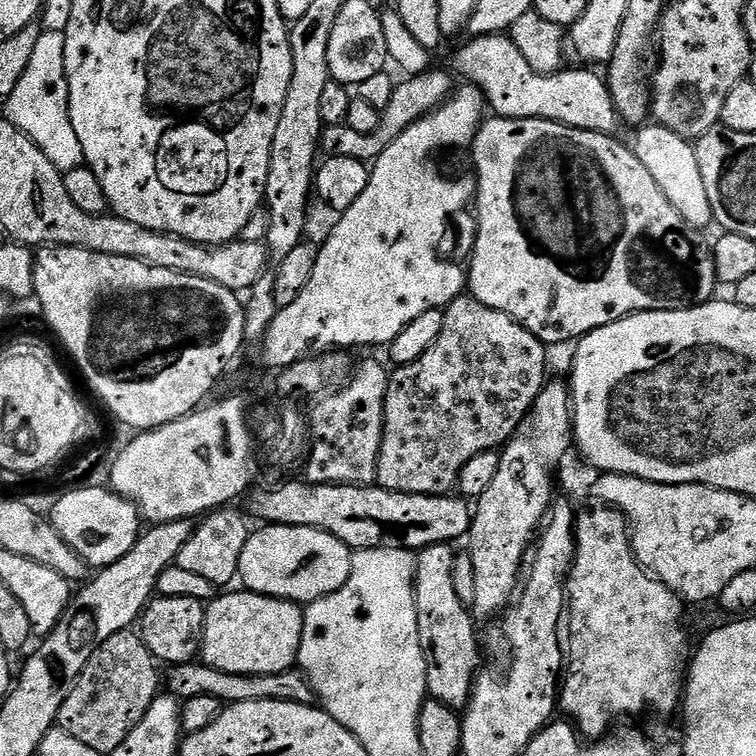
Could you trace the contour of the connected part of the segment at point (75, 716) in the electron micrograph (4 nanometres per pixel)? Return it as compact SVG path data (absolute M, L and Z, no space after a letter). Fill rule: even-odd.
M129 630L106 638L86 662L86 670L78 674L78 682L62 702L58 726L78 738L90 750L111 754L130 738L130 730L142 722L146 710L162 692L162 672L152 651L144 645L139 631ZM157 668L157 669L156 669Z

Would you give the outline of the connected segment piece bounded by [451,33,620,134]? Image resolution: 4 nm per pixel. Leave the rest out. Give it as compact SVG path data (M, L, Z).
M503 33L473 37L466 42L453 56L451 71L480 88L495 115L515 120L558 121L574 129L609 134L619 125L607 81L592 73L595 71L564 68L553 75L539 75L528 65L510 36Z

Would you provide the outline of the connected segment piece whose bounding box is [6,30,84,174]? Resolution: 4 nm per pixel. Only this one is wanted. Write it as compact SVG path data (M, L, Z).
M41 31L34 54L26 66L26 74L18 78L14 94L6 105L6 119L24 132L50 158L53 166L61 172L69 172L84 164L82 142L74 134L68 109L68 83L66 82L66 38L63 32Z

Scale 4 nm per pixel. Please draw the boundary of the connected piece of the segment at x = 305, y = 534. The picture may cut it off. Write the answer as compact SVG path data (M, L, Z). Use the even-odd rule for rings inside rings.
M270 524L260 526L248 537L246 546L242 546L240 555L240 571L238 580L247 591L257 592L270 598L279 600L292 600L295 604L307 606L318 598L334 594L350 578L352 569L353 549L347 544L334 538L321 528L299 528L298 526L282 526L281 524Z

